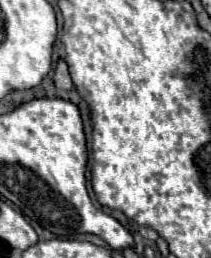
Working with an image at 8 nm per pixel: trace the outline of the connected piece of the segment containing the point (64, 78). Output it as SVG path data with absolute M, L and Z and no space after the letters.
M60 60L56 64L56 70L54 70L54 84L56 88L60 90L70 90L72 88L72 80L70 80L70 74L68 74L68 66L64 60Z

